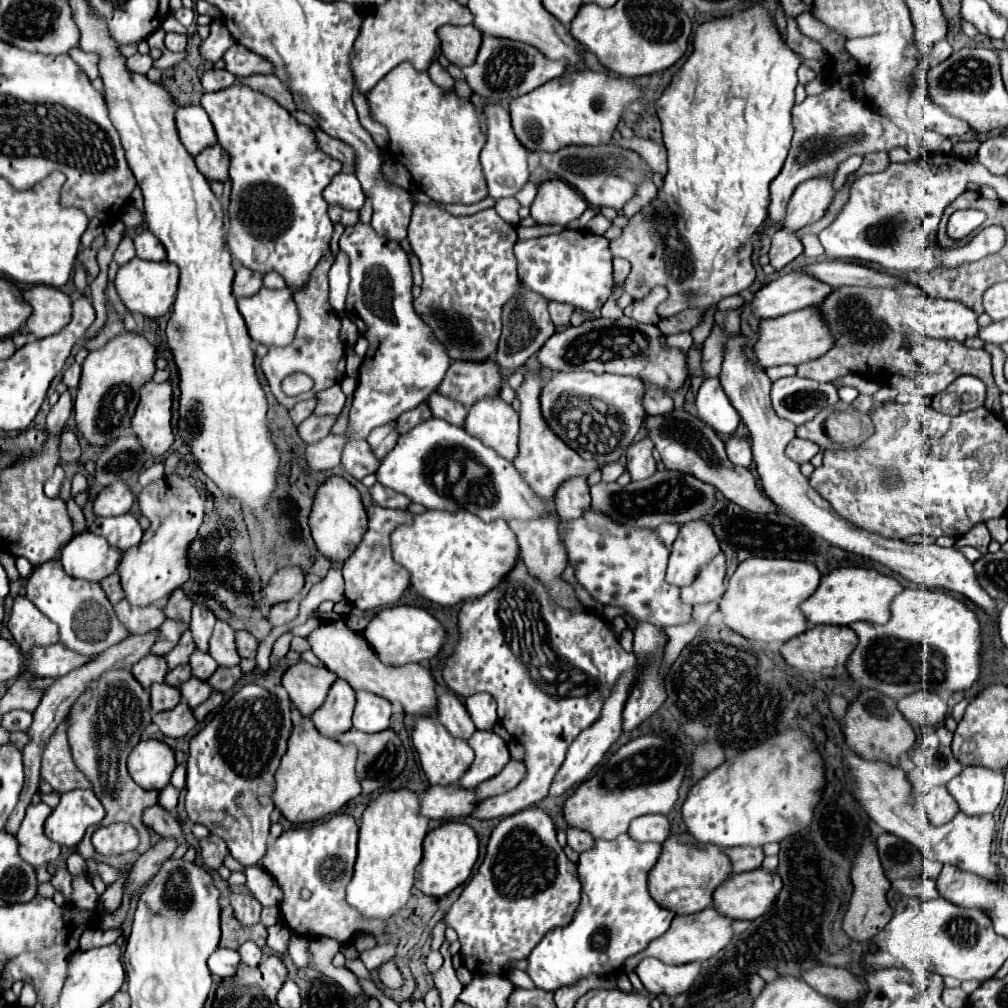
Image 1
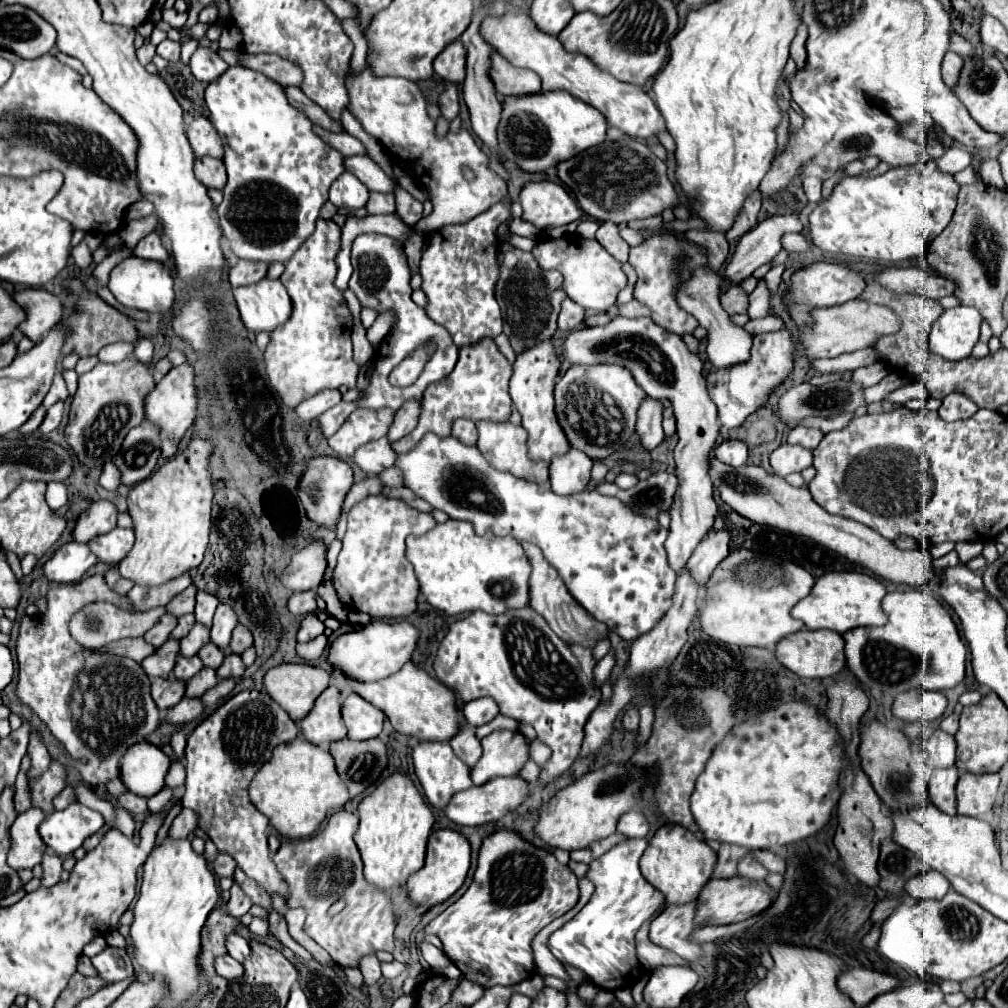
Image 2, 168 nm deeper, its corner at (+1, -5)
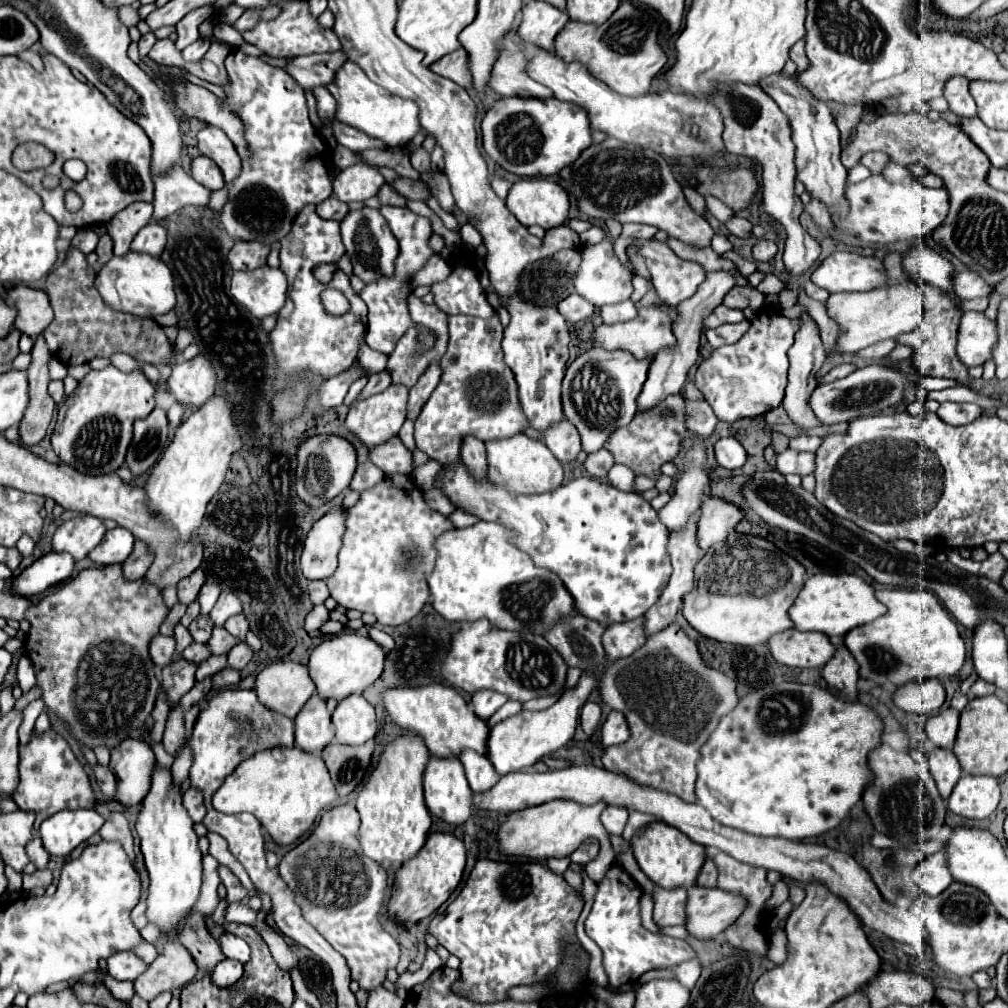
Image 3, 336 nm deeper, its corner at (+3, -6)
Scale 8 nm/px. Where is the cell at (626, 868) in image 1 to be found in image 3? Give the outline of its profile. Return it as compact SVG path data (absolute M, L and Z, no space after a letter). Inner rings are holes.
M613 863L601 883L597 883L595 901L589 917L585 919L585 933L601 947L603 951L603 969L609 977L611 987L621 987L625 983L637 981L645 971L663 969L691 959L693 949L673 937L653 935L641 925L641 887L631 879L631 875L617 863Z

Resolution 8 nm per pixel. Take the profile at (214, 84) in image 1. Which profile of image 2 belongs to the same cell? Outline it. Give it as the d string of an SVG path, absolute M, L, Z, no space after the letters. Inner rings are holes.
M199 46L193 52L191 60L189 60L189 68L191 68L191 72L193 72L193 76L197 80L201 80L201 82L213 82L215 78L219 78L227 70L227 64L211 48Z

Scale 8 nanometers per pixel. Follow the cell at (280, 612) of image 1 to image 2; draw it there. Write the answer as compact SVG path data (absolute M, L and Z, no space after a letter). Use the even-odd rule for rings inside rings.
M305 590L301 594L293 594L289 598L289 610L293 614L311 614L317 610L317 604L315 604L315 598L317 598L317 592L315 590Z

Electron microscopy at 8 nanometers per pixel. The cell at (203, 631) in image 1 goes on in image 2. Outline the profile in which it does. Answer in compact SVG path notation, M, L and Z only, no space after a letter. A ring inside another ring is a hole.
M197 592L197 606L195 606L195 618L197 618L197 622L201 622L205 626L211 626L211 620L213 620L217 604L219 604L219 600L213 594Z

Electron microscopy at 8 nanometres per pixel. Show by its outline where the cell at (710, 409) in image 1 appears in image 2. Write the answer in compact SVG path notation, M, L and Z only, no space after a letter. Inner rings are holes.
M789 330L757 334L753 338L753 350L751 350L749 362L707 374L707 390L711 400L717 404L719 420L723 422L725 428L741 426L749 414L765 406L765 402L769 400L769 394L779 384L783 384L783 380L793 372L795 350L797 350L797 342L793 342L793 336Z

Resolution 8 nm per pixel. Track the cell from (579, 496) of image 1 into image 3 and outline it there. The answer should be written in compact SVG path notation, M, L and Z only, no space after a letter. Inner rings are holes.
M565 419L559 427L551 427L551 431L547 431L547 435L543 437L543 443L563 465L575 461L581 451L579 433L575 431L575 427L571 427L571 423L565 423Z

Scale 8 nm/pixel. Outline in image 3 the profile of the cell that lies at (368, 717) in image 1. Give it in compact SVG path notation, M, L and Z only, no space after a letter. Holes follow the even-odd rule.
M349 695L343 701L339 701L335 713L333 713L333 725L335 725L335 739L343 745L363 745L365 741L373 739L377 733L377 719L373 705L363 695Z

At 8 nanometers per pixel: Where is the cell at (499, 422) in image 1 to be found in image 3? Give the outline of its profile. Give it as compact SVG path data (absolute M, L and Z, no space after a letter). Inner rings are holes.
M525 433L507 437L507 439L495 439L487 441L487 473L495 483L507 483L511 491L515 493L547 493L561 485L563 481L563 467L559 461L551 455L551 451L545 447L543 441L531 439Z

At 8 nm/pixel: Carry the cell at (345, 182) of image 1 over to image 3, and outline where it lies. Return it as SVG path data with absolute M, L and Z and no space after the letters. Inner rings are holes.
M351 165L337 173L333 179L333 191L335 197L343 203L365 201L369 197L375 197L383 183L383 175L371 165Z

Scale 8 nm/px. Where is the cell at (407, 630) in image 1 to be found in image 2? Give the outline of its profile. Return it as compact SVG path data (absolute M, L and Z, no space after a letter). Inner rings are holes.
M371 622L363 628L345 632L329 644L327 662L339 674L349 674L349 678L357 678L357 682L373 682L395 674L405 662L411 660L411 654L417 644L417 630L409 622L385 624L385 622Z

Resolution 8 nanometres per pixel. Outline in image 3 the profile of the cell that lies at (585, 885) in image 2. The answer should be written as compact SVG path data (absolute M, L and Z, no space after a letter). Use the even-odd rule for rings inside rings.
M555 799L537 807L527 807L523 811L515 811L507 815L507 821L499 829L499 841L501 841L501 851L509 855L527 855L531 859L545 861L549 857L569 857L583 841L595 837L601 843L601 851L595 861L591 861L585 867L585 873L591 881L599 883L607 867L615 861L615 851L609 839L609 833L601 825L601 813L603 807L607 807L605 801L593 803L593 805L583 805L579 801L571 799Z

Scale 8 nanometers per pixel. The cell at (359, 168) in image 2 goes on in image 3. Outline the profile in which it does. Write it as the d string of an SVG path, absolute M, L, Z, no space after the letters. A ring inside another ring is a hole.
M397 177L395 181L389 183L399 195L403 195L405 199L419 199L419 201L425 201L429 197L429 189L425 183L421 181L411 181L411 179L405 179L405 177Z

